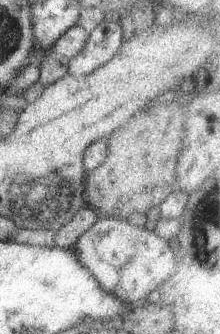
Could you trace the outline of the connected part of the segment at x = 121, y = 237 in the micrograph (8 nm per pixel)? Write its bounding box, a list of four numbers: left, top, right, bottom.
[74,216,176,304]

